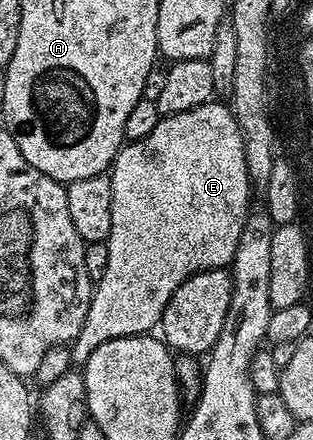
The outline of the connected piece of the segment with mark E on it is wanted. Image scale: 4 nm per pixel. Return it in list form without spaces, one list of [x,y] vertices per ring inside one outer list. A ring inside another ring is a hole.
[[[216,102],[186,109],[186,113],[163,116],[150,137],[125,142],[116,154],[110,168],[112,216],[106,240],[110,261],[106,261],[106,273],[95,280],[92,304],[88,306],[80,336],[70,344],[73,364],[85,363],[90,353],[106,341],[149,334],[159,324],[170,297],[174,297],[174,289],[182,281],[200,271],[224,269],[231,264],[234,249],[238,249],[238,237],[242,237],[244,222],[250,214],[250,180],[244,133],[231,106],[223,107]]]

